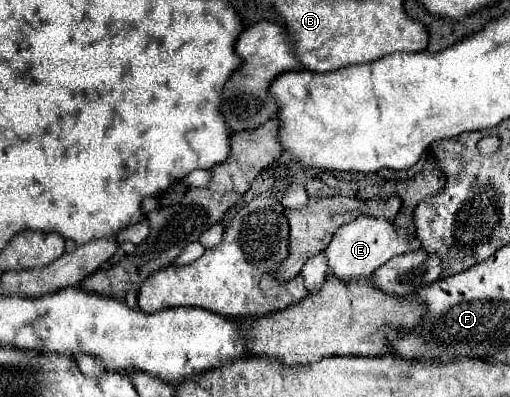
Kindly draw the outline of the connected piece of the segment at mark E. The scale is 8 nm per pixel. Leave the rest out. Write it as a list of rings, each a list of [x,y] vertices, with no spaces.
[[[359,216],[335,232],[329,248],[325,250],[325,256],[329,260],[329,270],[337,278],[355,280],[355,278],[371,278],[375,268],[381,268],[393,256],[405,254],[405,252],[415,252],[419,248],[421,248],[421,244],[419,244],[417,236],[409,236],[405,230],[395,228],[387,218]]]

